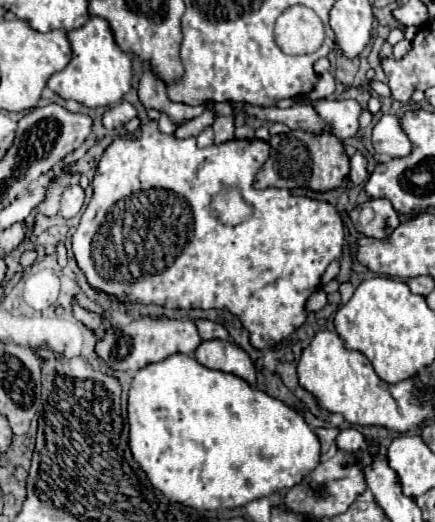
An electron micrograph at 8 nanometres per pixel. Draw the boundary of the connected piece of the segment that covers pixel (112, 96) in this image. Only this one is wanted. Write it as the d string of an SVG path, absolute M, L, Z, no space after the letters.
M91 17L83 27L69 31L67 39L71 43L73 59L63 71L55 73L47 81L47 87L53 89L59 97L75 99L87 107L107 107L119 103L131 89L133 61L131 55L119 49L119 45L113 41L113 33L107 21L101 17Z

